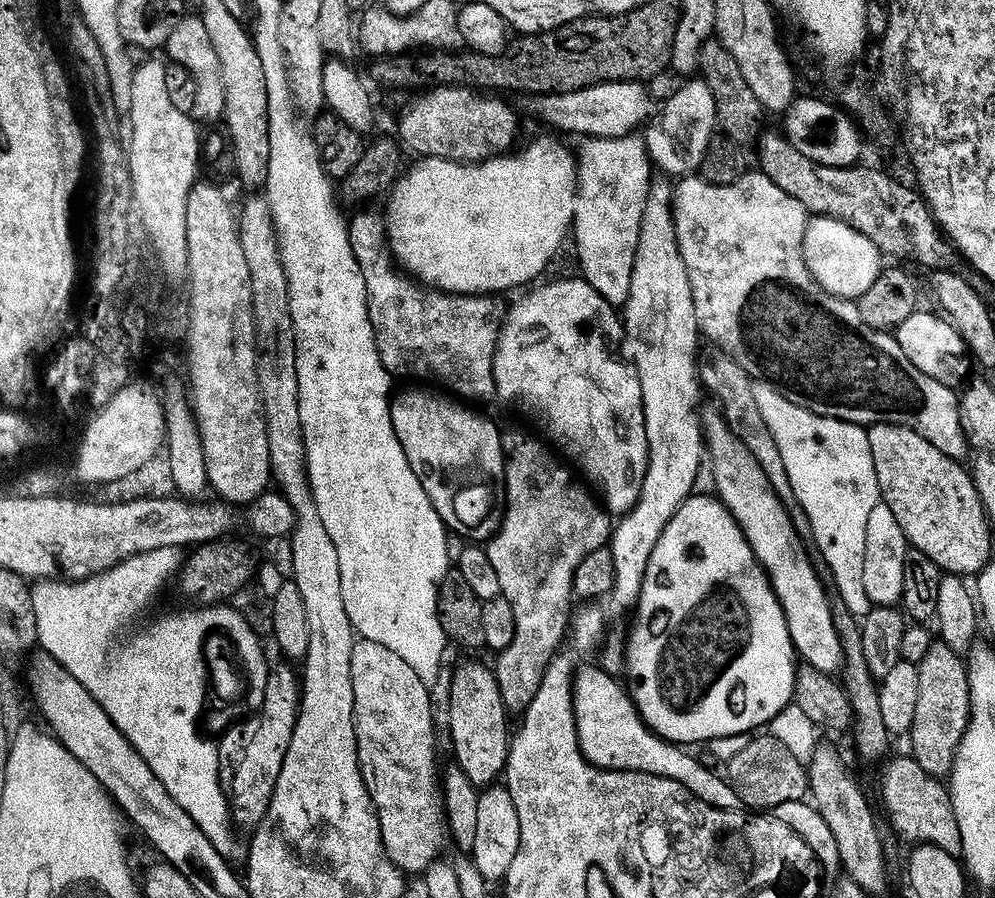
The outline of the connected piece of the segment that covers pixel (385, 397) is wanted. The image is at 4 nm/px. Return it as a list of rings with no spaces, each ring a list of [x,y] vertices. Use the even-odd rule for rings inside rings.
[[[288,108],[268,114],[270,154],[266,199],[280,242],[280,261],[284,263],[290,318],[296,335],[298,414],[304,435],[308,487],[312,489],[318,518],[322,518],[322,526],[326,526],[326,534],[330,534],[330,542],[338,550],[342,602],[355,635],[392,650],[420,680],[433,682],[440,676],[446,645],[437,612],[437,592],[440,581],[450,571],[449,533],[426,490],[422,490],[420,479],[410,470],[392,429],[388,413],[390,373],[380,361],[368,321],[364,279],[352,253],[346,216],[336,205],[338,196],[324,170],[313,133],[309,129],[307,132],[300,125],[301,117]]]

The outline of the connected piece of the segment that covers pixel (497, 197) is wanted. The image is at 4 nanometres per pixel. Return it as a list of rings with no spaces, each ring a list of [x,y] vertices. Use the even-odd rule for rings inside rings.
[[[540,136],[517,156],[512,155],[501,154],[470,164],[426,156],[401,175],[387,197],[386,247],[409,277],[441,292],[497,294],[534,279],[551,262],[564,235],[567,237],[573,227],[577,157],[572,148],[552,136]]]

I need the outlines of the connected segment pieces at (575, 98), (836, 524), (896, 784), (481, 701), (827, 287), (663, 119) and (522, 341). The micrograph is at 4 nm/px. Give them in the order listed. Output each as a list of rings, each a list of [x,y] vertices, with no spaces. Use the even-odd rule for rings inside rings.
[[[611,80],[582,90],[519,93],[514,108],[522,116],[524,114],[562,132],[574,132],[577,136],[624,137],[635,133],[638,126],[646,124],[655,113],[656,105],[645,88],[641,81]]]
[[[767,382],[753,383],[752,389],[762,422],[766,422],[766,430],[782,456],[790,487],[805,508],[814,540],[833,571],[835,595],[848,605],[867,605],[866,586],[862,586],[866,518],[870,518],[873,506],[881,503],[881,494],[865,429],[814,414],[790,402],[781,389]]]
[[[911,755],[896,756],[884,768],[880,776],[880,800],[884,803],[884,812],[892,823],[892,828],[904,840],[909,840],[909,845],[933,844],[946,854],[959,857],[962,850],[962,834],[958,834],[958,822],[952,813],[952,795],[948,793],[947,787],[937,777],[926,774],[922,766],[913,760]]]
[[[464,664],[452,676],[452,685],[448,688],[448,736],[452,739],[454,762],[477,786],[488,786],[503,773],[504,763],[508,761],[508,745],[510,743],[509,713],[502,702],[502,694],[498,690],[496,673],[484,664]]]
[[[812,216],[804,235],[804,265],[823,292],[841,298],[858,298],[870,290],[870,282],[874,282],[882,271],[880,252],[876,247],[877,241],[866,238],[866,234],[858,234],[858,230],[846,226],[846,222]]]
[[[688,78],[688,81],[665,102],[664,109],[659,109],[658,115],[651,121],[652,129],[646,133],[651,163],[657,169],[665,168],[669,172],[665,173],[672,178],[695,173],[718,132],[716,102],[708,81],[703,78],[692,79],[696,78]]]
[[[583,278],[552,280],[549,284],[544,284],[541,288],[536,288],[533,292],[526,293],[509,312],[507,309],[500,325],[500,337],[496,343],[496,353],[494,354],[494,386],[496,387],[495,399],[497,401],[509,400],[522,415],[533,416],[536,419],[537,426],[545,432],[543,435],[550,441],[551,447],[557,453],[564,452],[565,457],[563,456],[563,459],[565,461],[573,460],[592,479],[593,485],[591,484],[591,487],[595,489],[598,496],[598,491],[600,491],[601,497],[599,496],[599,499],[609,513],[623,514],[631,511],[640,496],[644,472],[648,468],[648,443],[646,442],[646,430],[644,429],[644,402],[640,383],[636,377],[636,369],[621,359],[619,355],[617,355],[618,357],[612,356],[611,350],[604,345],[603,336],[609,336],[610,339],[616,341],[619,341],[622,336],[621,317],[617,313],[615,316],[614,313],[616,312],[613,306],[608,304],[602,295],[596,292],[593,286],[588,284]]]

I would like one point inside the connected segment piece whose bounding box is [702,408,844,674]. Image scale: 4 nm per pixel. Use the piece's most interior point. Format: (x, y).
(742, 487)

